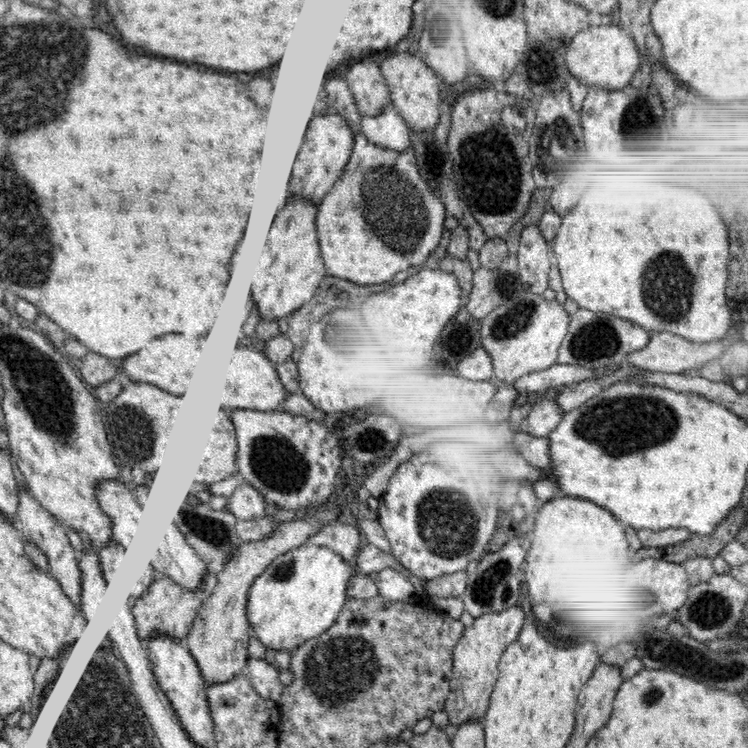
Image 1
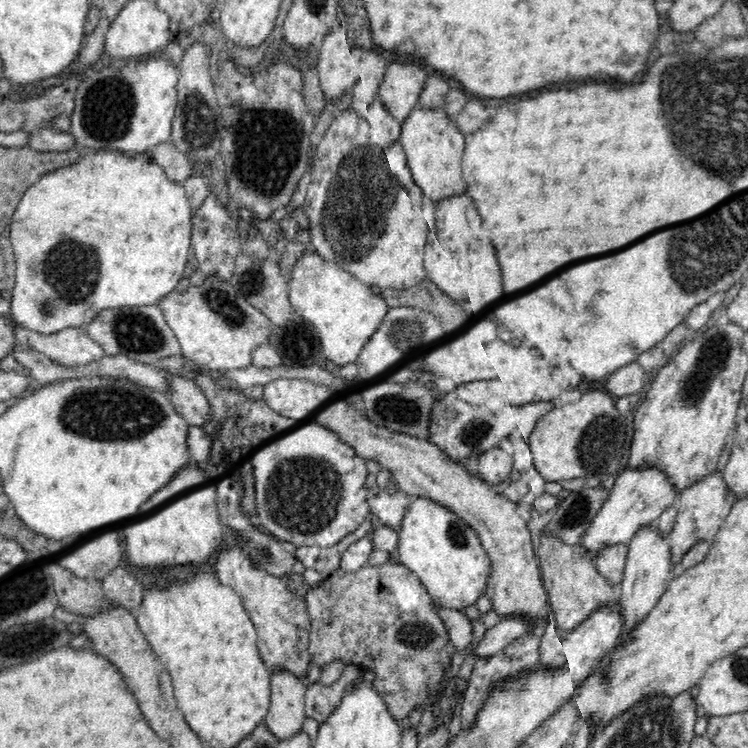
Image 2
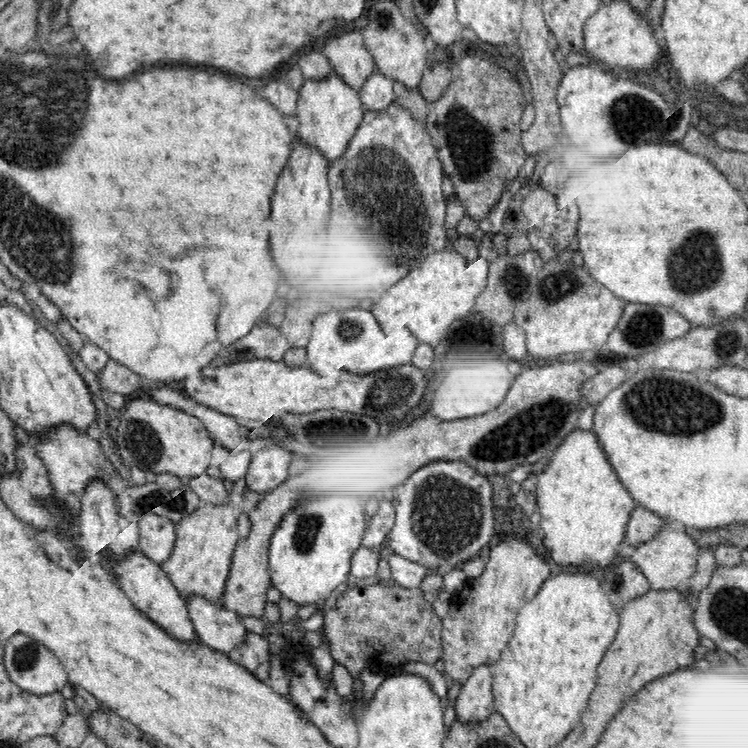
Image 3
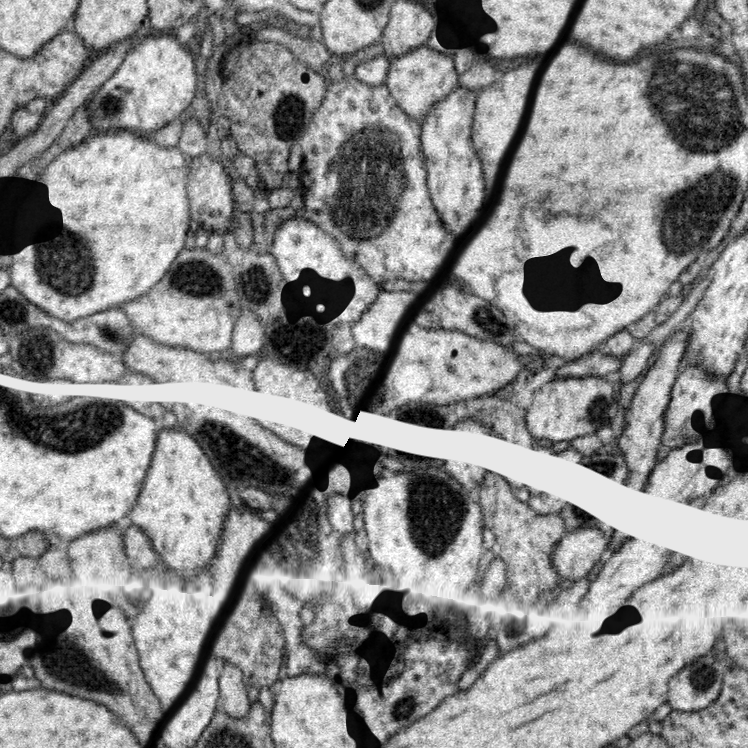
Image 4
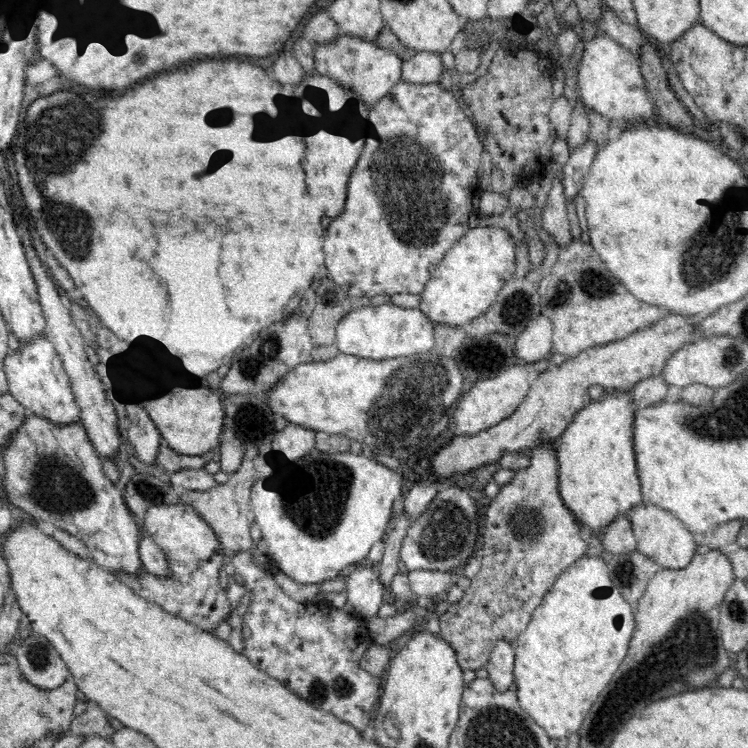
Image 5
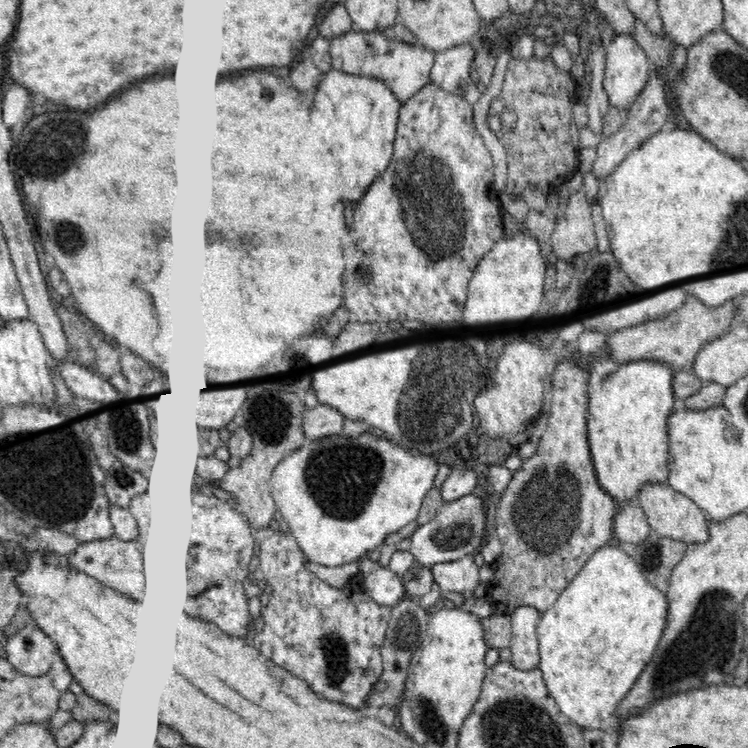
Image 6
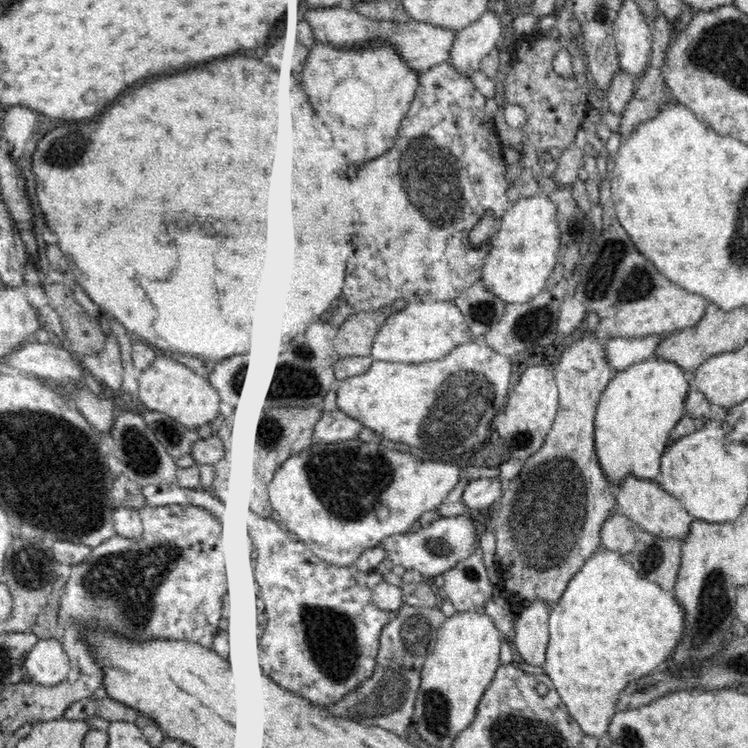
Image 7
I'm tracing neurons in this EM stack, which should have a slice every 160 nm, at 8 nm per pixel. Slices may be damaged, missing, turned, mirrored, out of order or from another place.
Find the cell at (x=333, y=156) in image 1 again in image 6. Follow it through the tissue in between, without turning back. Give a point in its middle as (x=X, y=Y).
(x=408, y=68)

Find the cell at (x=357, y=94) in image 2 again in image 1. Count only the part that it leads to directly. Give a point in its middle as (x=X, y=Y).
(x=389, y=129)

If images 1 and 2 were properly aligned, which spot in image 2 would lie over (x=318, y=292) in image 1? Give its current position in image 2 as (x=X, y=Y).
(x=441, y=293)

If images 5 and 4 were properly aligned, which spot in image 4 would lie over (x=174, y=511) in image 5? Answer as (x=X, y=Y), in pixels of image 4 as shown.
(x=569, y=525)

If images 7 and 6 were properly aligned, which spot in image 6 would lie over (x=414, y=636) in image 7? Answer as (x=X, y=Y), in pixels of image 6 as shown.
(x=415, y=627)

